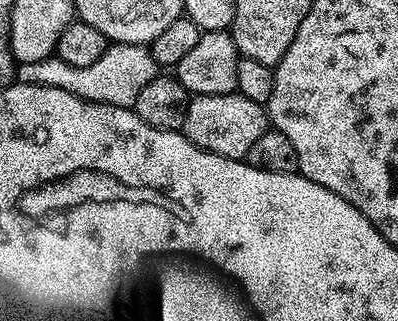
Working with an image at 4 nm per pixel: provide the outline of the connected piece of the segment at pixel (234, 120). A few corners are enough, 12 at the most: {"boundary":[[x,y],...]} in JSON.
{"boundary":[[235,91],[193,96],[183,135],[244,160],[270,131],[262,105]]}

